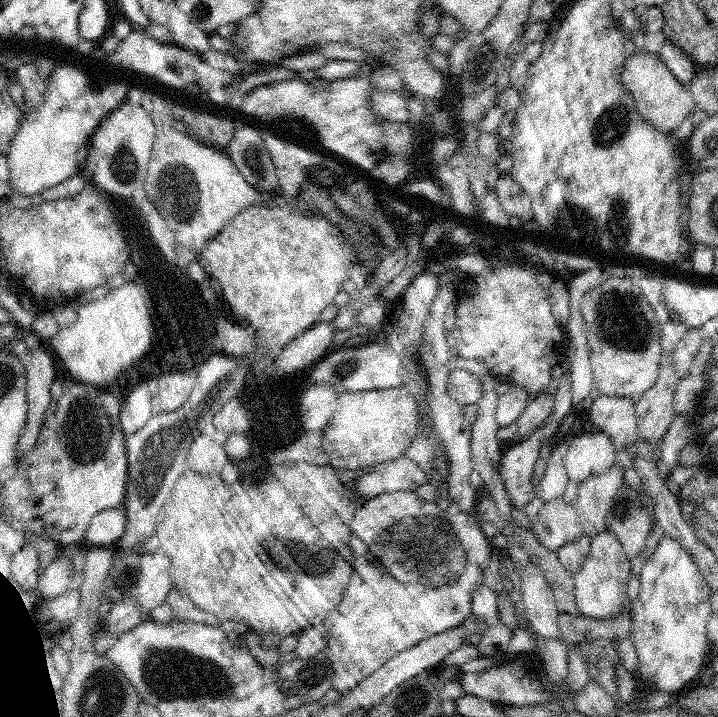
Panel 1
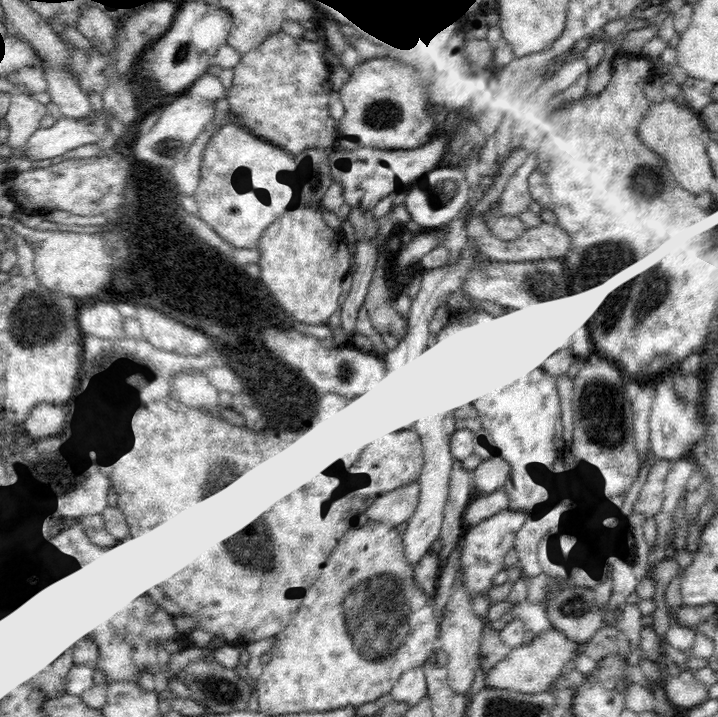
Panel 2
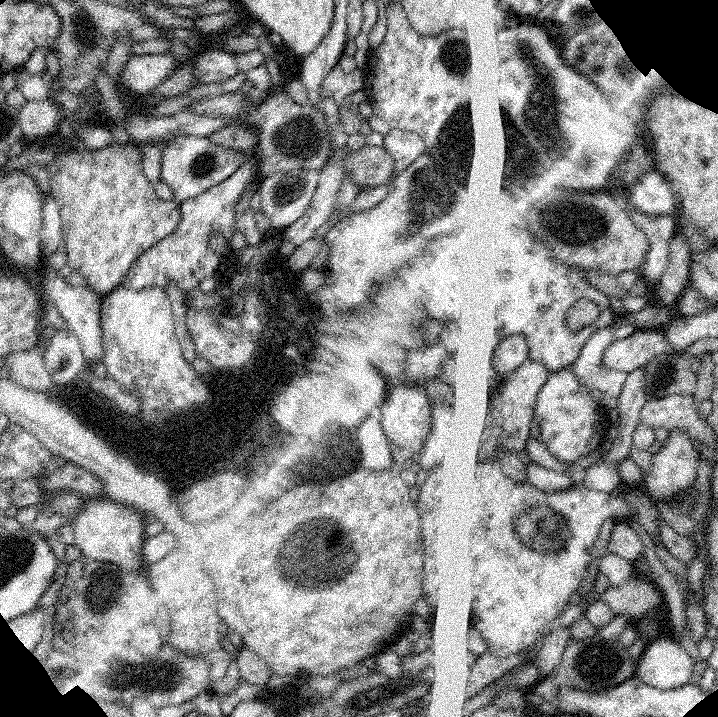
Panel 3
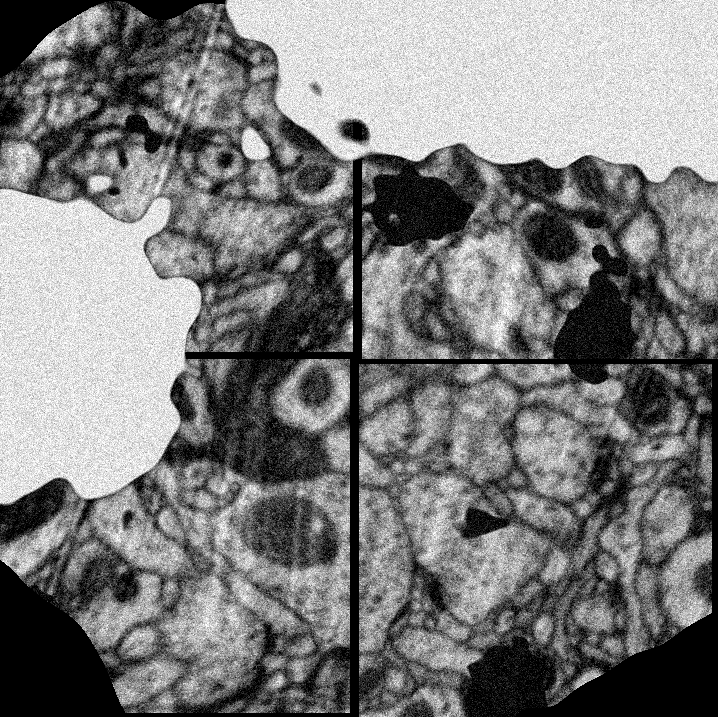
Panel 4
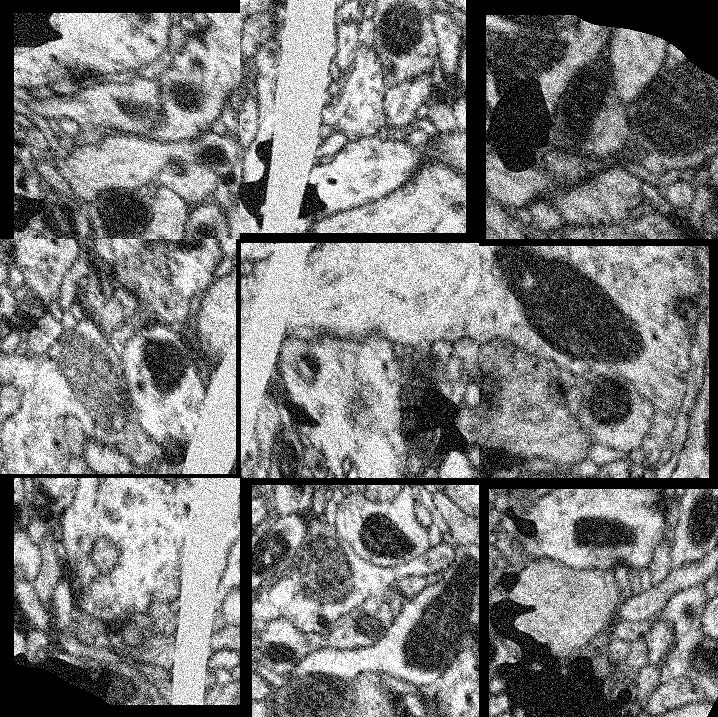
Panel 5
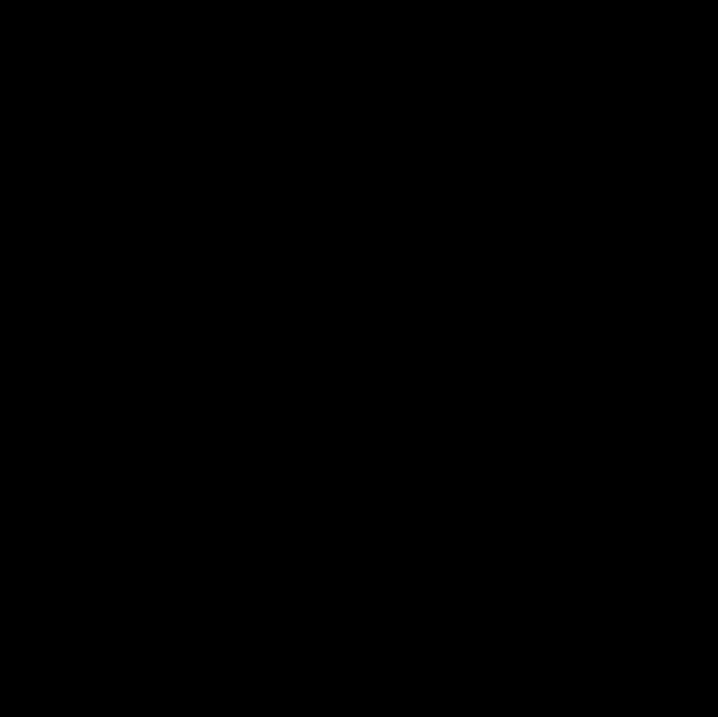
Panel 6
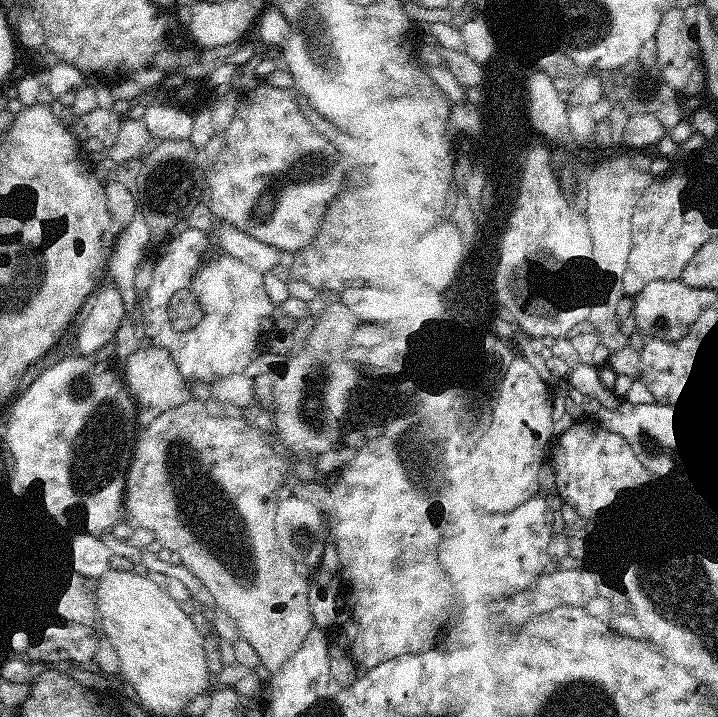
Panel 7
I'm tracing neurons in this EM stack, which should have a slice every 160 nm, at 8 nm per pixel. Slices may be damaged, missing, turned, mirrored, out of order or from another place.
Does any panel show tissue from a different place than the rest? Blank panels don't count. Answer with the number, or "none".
5

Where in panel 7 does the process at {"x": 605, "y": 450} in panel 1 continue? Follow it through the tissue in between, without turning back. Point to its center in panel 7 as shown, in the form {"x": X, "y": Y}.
{"x": 260, "y": 257}

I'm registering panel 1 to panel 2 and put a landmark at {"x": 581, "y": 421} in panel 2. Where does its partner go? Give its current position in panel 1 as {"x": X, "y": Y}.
{"x": 584, "y": 325}

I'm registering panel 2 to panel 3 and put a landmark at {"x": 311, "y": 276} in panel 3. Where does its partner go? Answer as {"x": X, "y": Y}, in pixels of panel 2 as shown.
{"x": 402, "y": 280}

